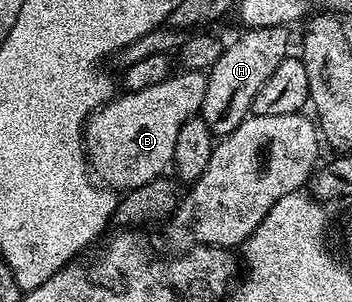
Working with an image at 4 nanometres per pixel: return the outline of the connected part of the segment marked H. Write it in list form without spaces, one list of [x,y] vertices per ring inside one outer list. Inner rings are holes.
[[[286,27],[249,28],[240,31],[240,36],[224,47],[216,64],[206,73],[208,86],[205,89],[201,115],[216,137],[228,136],[252,115],[251,103],[255,100],[257,90],[265,86],[269,74],[273,74],[273,70],[277,70],[277,66],[281,66],[281,62],[292,51],[291,36],[287,32],[290,31]]]

